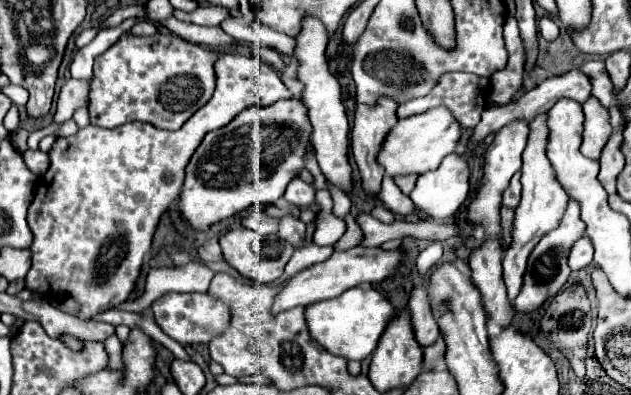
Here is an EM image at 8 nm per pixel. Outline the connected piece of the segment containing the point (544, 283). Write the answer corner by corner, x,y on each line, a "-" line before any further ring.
569,200
567,212
563,216
563,224
559,228
555,228
555,232
545,234
539,240
539,244
533,248
531,256
529,256
527,272
525,272
525,278
523,278
521,292
513,300
513,304
515,304
515,308
519,312
533,312
533,310
541,308
545,300
553,298
563,288
563,284
567,282
569,272
571,272
569,266
567,266
567,250
571,250
571,244
577,238
581,238
581,236
585,236
585,228
583,228
583,220
579,218
579,204
575,204
573,200

